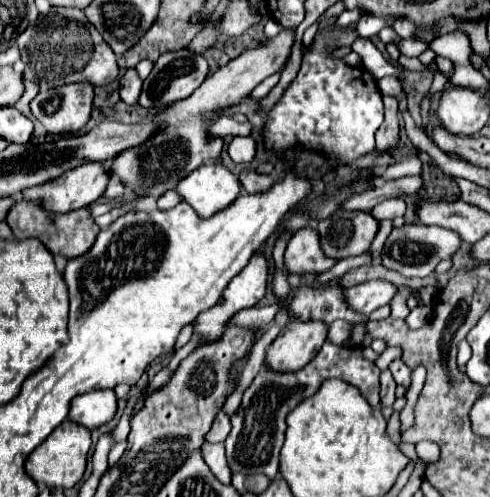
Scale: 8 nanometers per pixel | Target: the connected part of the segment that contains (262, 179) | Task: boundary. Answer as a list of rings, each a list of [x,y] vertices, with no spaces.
[[[242,171],[238,175],[238,179],[240,179],[240,185],[246,193],[262,193],[274,185],[274,179],[270,175],[262,175],[256,171]]]

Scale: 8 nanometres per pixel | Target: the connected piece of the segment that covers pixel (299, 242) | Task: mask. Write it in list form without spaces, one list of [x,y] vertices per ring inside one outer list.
[[[300,229],[296,231],[284,253],[284,263],[290,273],[304,275],[304,273],[322,273],[336,265],[336,259],[328,259],[320,247],[320,235],[316,229]]]

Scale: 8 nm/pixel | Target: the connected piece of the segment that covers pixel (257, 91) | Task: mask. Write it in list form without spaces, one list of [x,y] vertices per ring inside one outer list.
[[[277,72],[270,77],[266,78],[250,93],[250,97],[253,99],[260,99],[267,95],[271,89],[278,83],[280,79],[280,72]]]

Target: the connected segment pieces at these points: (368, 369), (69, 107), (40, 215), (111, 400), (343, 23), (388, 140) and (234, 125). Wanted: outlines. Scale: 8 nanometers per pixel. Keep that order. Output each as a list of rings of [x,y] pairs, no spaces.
[[[326,341],[320,353],[306,367],[294,373],[278,373],[264,365],[250,387],[242,393],[240,411],[230,415],[232,431],[226,437],[226,457],[232,473],[264,473],[266,477],[274,479],[278,475],[278,457],[284,443],[286,415],[304,399],[312,397],[322,381],[332,377],[358,387],[372,407],[379,406],[380,369],[372,361],[366,361],[360,349],[346,349]]]
[[[70,83],[38,93],[30,109],[48,133],[74,133],[90,121],[92,99],[90,83]]]
[[[18,201],[6,217],[6,223],[10,225],[12,233],[16,239],[30,239],[36,237],[40,239],[54,255],[62,255],[64,259],[72,259],[74,255],[84,255],[84,251],[88,251],[88,247],[92,247],[92,243],[96,241],[96,235],[100,233],[100,227],[94,223],[92,215],[90,215],[90,207],[86,209],[78,209],[78,211],[70,211],[66,215],[58,215],[58,217],[50,217],[52,213],[42,209],[40,205],[32,205],[32,201]]]
[[[100,389],[78,395],[70,405],[70,421],[80,423],[88,429],[98,429],[114,419],[118,411],[118,399],[112,389]]]
[[[346,9],[340,17],[338,17],[338,25],[340,27],[348,27],[348,25],[352,25],[352,23],[356,23],[360,17],[364,15],[364,11],[356,11],[356,9]]]
[[[384,97],[384,107],[386,107],[386,119],[382,127],[376,131],[376,149],[386,151],[396,145],[398,141],[398,101],[394,97]]]
[[[218,117],[214,123],[208,125],[206,137],[216,139],[216,137],[236,137],[236,135],[250,135],[252,133],[252,123],[238,123],[232,117]]]

